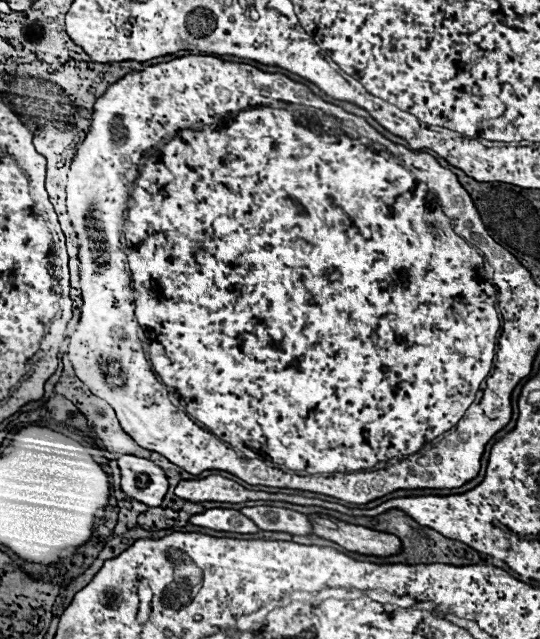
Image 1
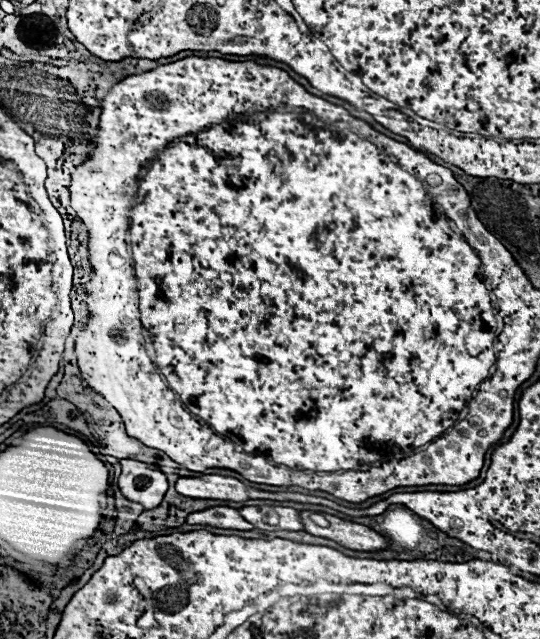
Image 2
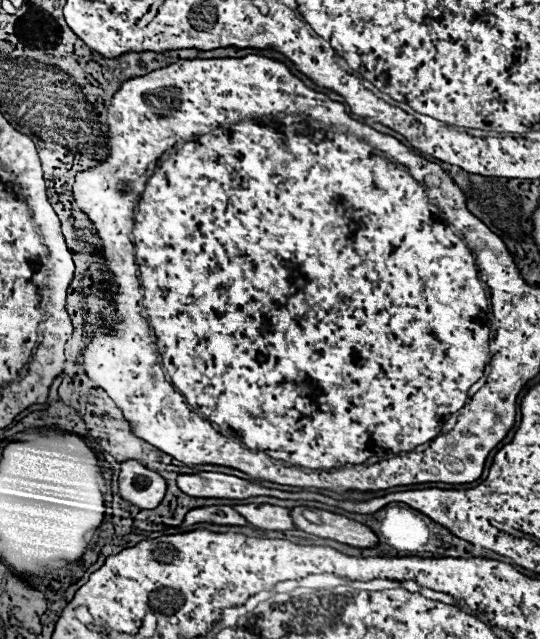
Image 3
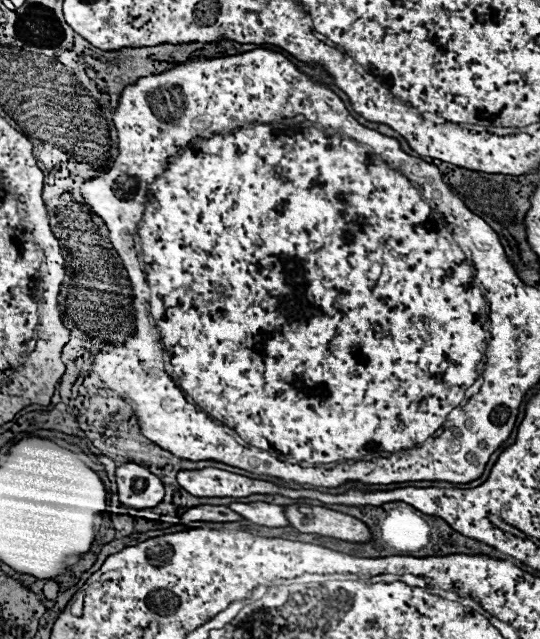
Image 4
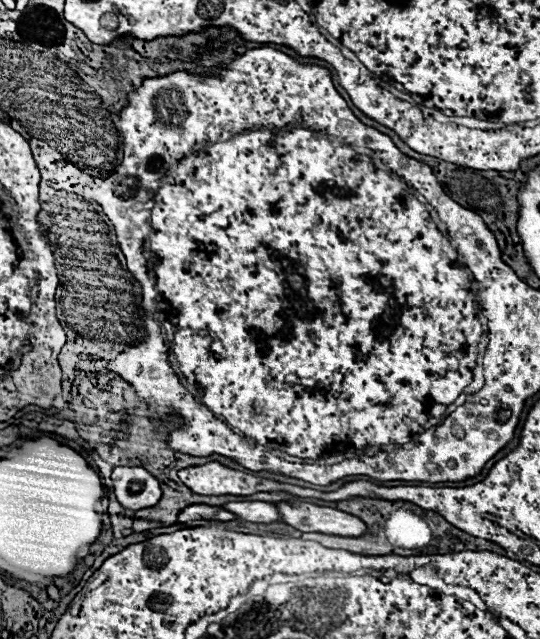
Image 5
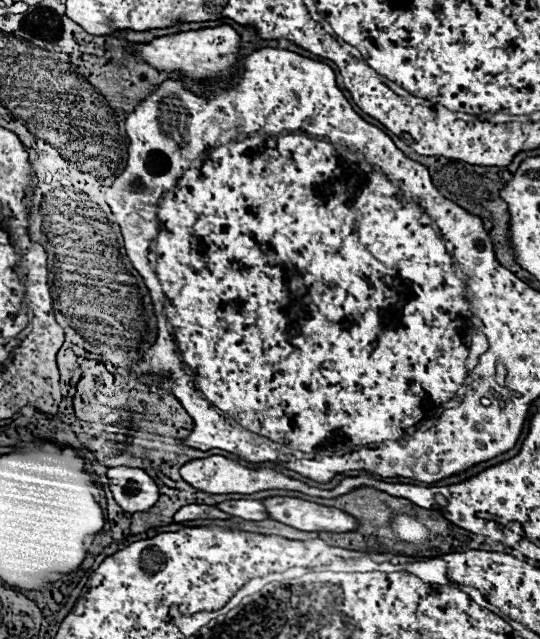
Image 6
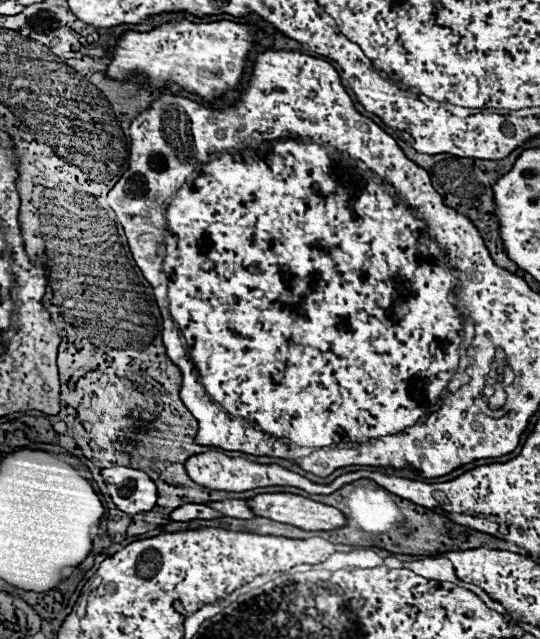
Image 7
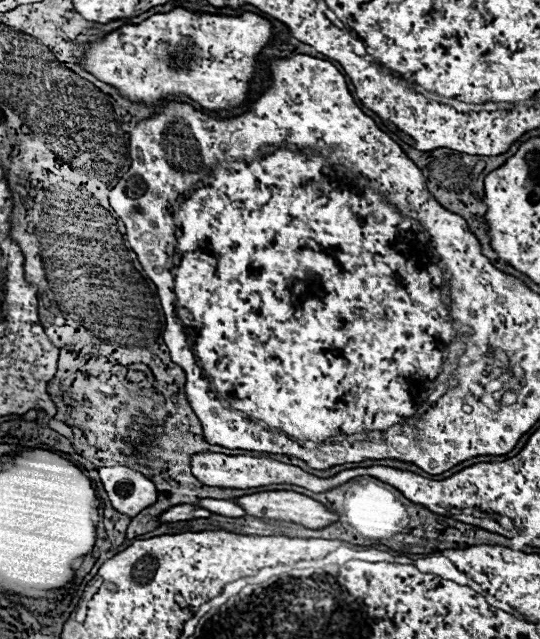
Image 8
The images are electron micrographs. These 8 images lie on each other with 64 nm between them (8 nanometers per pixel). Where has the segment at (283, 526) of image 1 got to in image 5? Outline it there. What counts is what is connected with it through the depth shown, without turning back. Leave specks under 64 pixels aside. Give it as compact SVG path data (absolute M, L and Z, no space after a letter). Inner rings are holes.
M228 502L224 508L232 514L236 514L242 520L256 522L256 524L276 524L282 522L278 508L270 502Z

